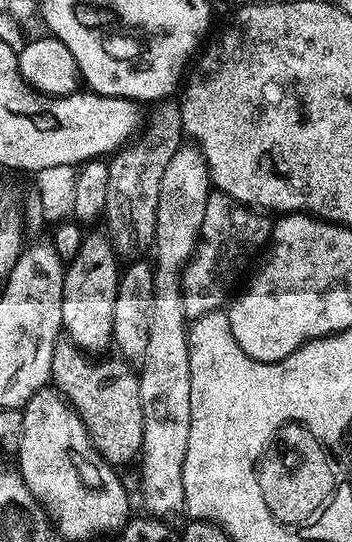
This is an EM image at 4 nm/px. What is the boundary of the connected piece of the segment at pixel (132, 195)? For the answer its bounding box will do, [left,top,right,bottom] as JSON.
[102,99,184,263]

